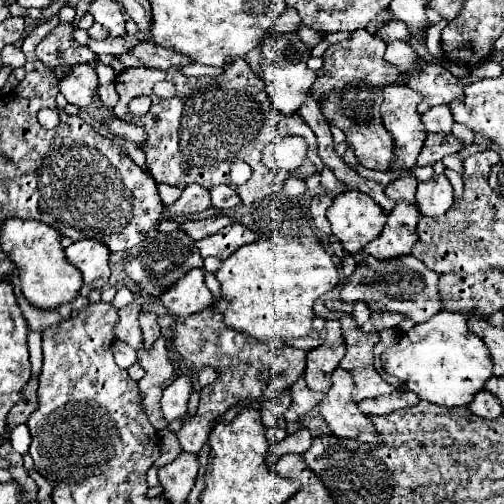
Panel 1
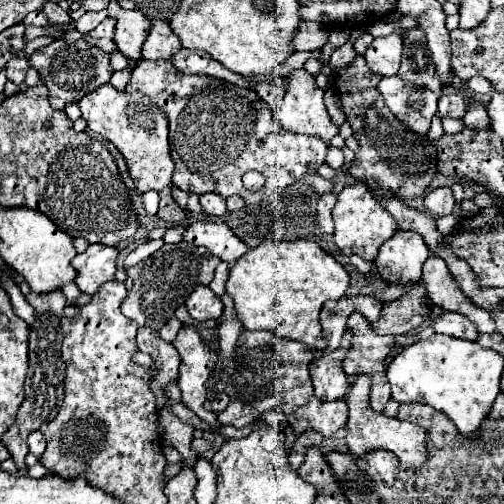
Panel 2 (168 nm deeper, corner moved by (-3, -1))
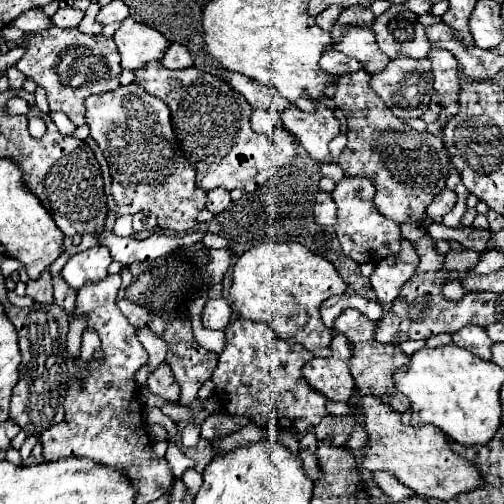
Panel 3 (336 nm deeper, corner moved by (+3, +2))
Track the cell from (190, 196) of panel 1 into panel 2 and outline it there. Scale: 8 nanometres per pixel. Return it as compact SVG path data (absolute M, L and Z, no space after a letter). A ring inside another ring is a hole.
M206 193L200 197L200 205L204 209L204 213L208 215L216 215L216 217L222 217L226 215L226 199L218 193Z

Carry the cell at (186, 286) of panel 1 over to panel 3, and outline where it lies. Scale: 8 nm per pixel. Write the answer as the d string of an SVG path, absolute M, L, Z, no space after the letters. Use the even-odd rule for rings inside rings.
M224 298L208 300L202 310L202 324L210 330L224 330L230 322L230 316L232 316L232 310L228 300Z

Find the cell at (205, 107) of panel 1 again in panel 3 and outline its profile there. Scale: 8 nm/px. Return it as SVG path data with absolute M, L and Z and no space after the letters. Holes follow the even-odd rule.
M148 62L148 66L134 70L134 82L168 104L180 150L190 166L194 166L196 186L204 192L218 186L224 190L240 188L244 192L254 192L298 154L298 140L294 134L286 130L270 134L254 132L250 126L252 106L248 100L230 84L200 68L168 70L160 62Z

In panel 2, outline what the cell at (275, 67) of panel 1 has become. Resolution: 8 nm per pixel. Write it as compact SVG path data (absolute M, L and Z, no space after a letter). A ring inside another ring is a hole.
M294 71L290 75L288 81L288 93L284 95L282 107L278 111L273 111L276 119L282 123L282 127L286 131L292 133L302 133L302 135L314 135L318 139L322 139L324 143L330 143L334 135L338 135L338 127L332 123L326 107L324 107L324 91L318 89L318 85L314 83L314 77L308 75L306 71Z

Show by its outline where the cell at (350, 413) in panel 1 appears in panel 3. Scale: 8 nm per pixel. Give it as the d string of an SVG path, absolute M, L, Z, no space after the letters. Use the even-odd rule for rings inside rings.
M358 394L354 398L354 408L362 410L368 434L368 444L362 448L360 458L362 468L368 468L370 472L386 470L416 494L438 500L450 500L454 494L480 486L480 474L474 464L456 456L448 446L448 436L436 426L404 426L400 414L374 394Z

